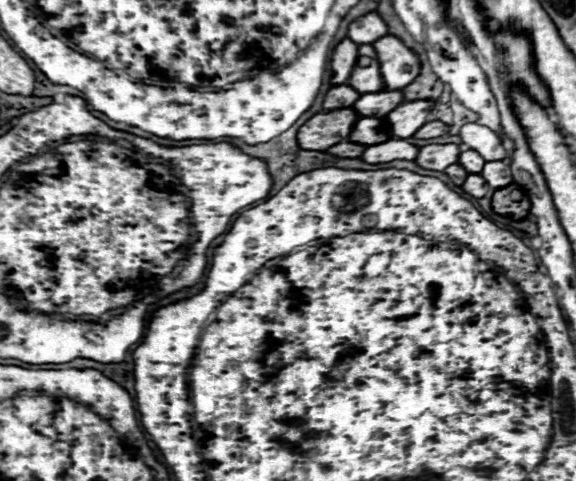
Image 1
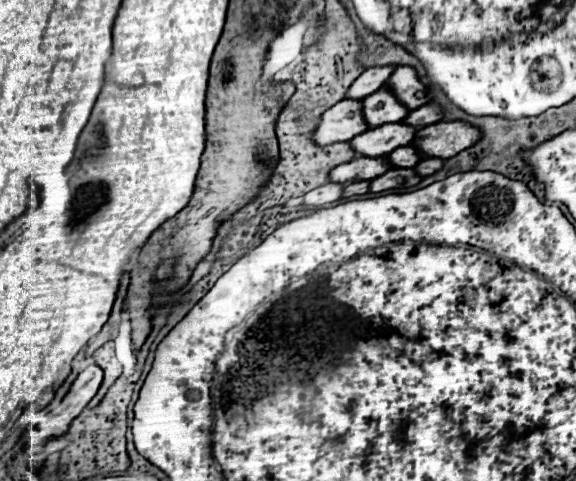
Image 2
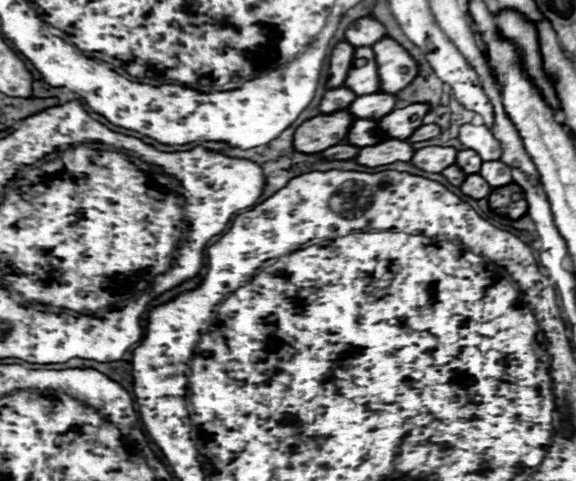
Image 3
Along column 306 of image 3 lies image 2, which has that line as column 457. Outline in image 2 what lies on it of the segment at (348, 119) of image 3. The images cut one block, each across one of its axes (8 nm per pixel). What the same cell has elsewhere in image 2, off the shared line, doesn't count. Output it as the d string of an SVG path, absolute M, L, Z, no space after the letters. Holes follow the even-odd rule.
M456 120L456 122L436 122L432 126L418 130L416 140L412 140L412 146L416 146L424 158L452 158L458 152L476 144L480 138L482 138L482 132L472 124L466 124L466 122L460 122L460 120Z

